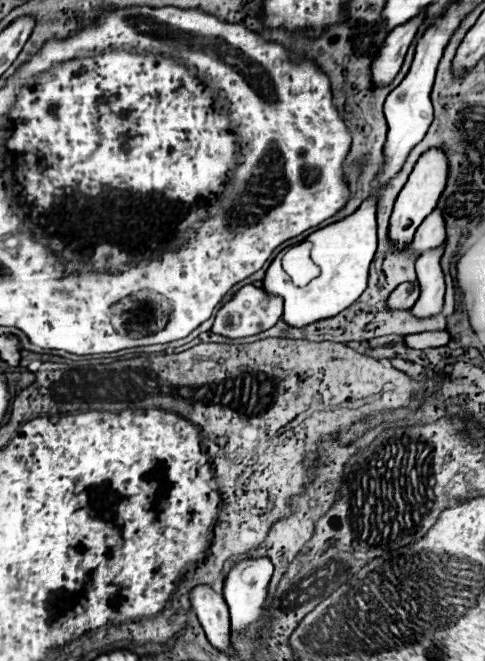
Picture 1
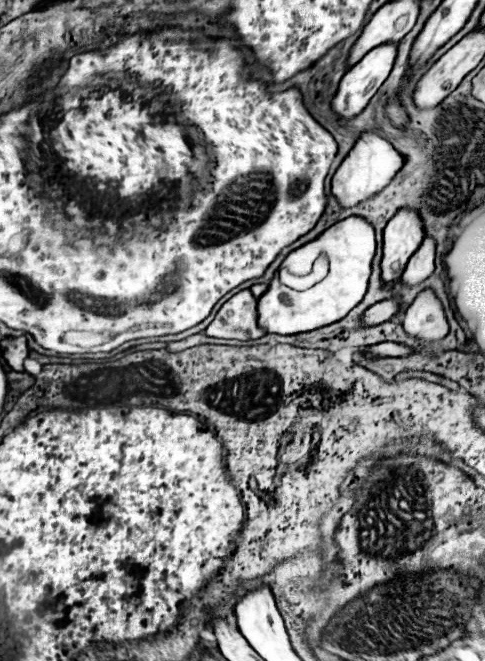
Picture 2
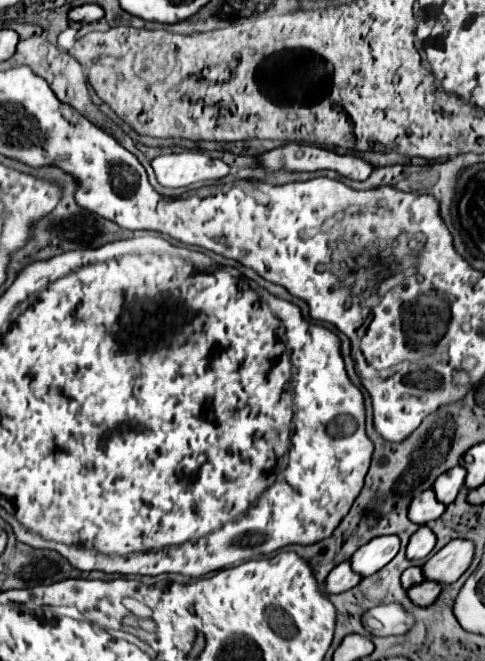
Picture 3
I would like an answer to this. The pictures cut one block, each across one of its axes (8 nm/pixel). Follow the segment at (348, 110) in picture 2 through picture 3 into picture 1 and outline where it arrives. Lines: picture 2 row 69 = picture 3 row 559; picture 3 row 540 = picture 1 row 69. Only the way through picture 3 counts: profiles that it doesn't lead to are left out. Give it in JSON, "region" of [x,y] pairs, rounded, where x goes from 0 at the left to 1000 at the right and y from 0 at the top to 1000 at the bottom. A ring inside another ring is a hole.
{"region":[[[874,18],[858,27],[849,27],[849,33],[841,33],[837,39],[816,39],[792,61],[792,70],[784,70],[771,94],[763,97],[763,115],[767,115],[767,127],[775,133],[800,130],[812,115],[821,112],[829,91],[837,85],[837,76],[866,39],[866,33],[874,30]]]}

